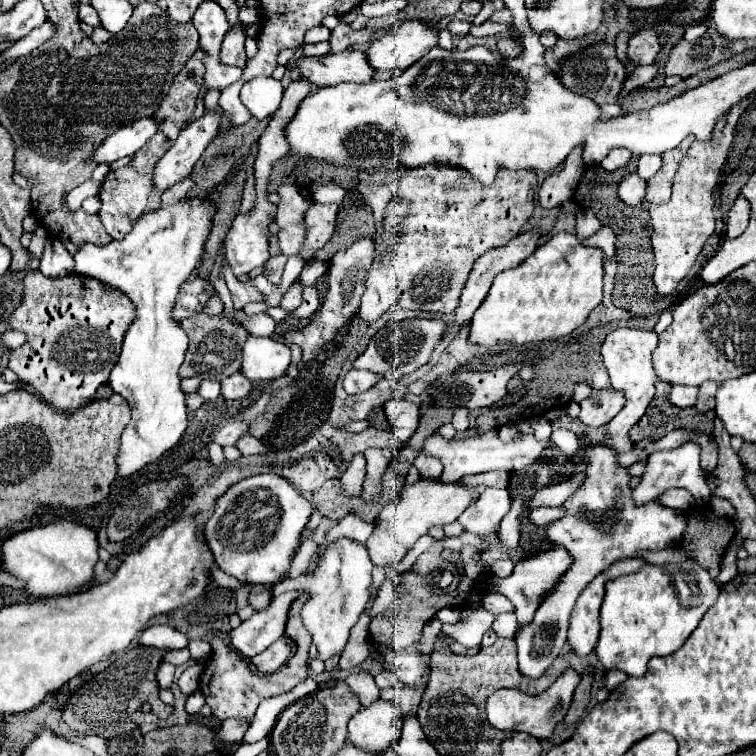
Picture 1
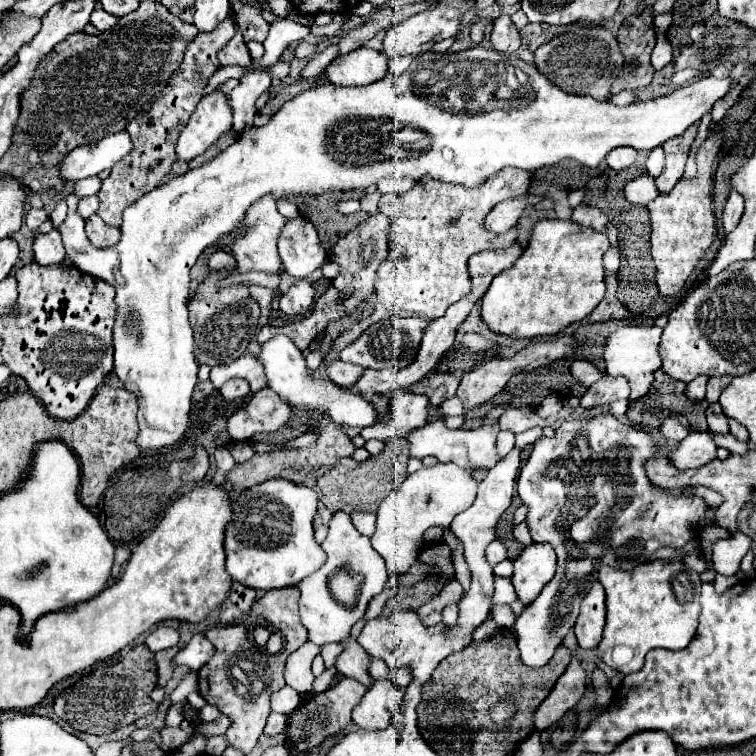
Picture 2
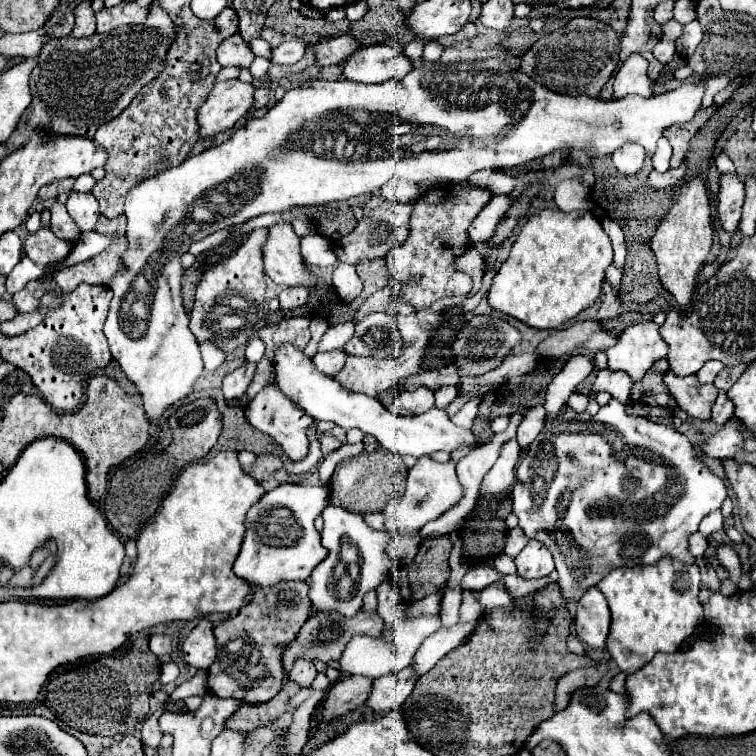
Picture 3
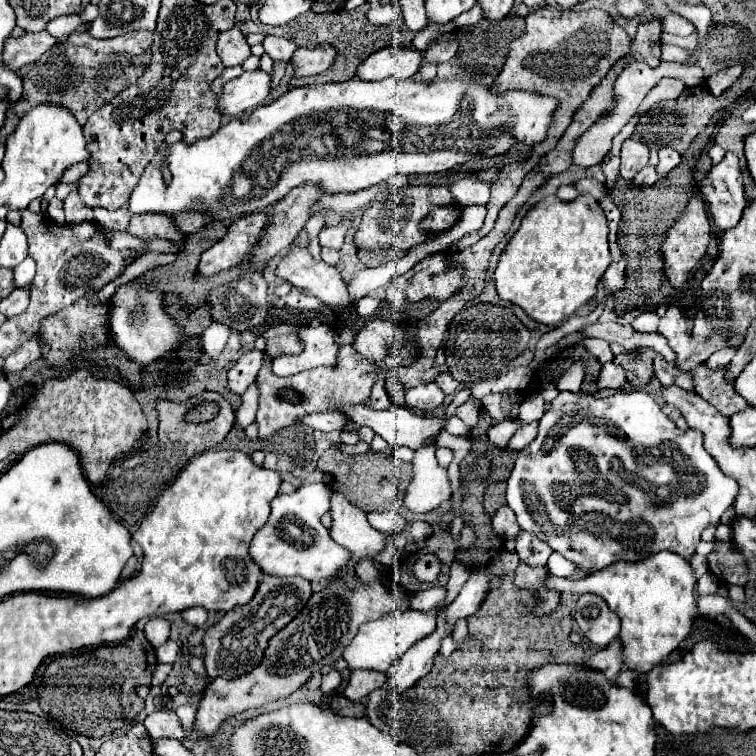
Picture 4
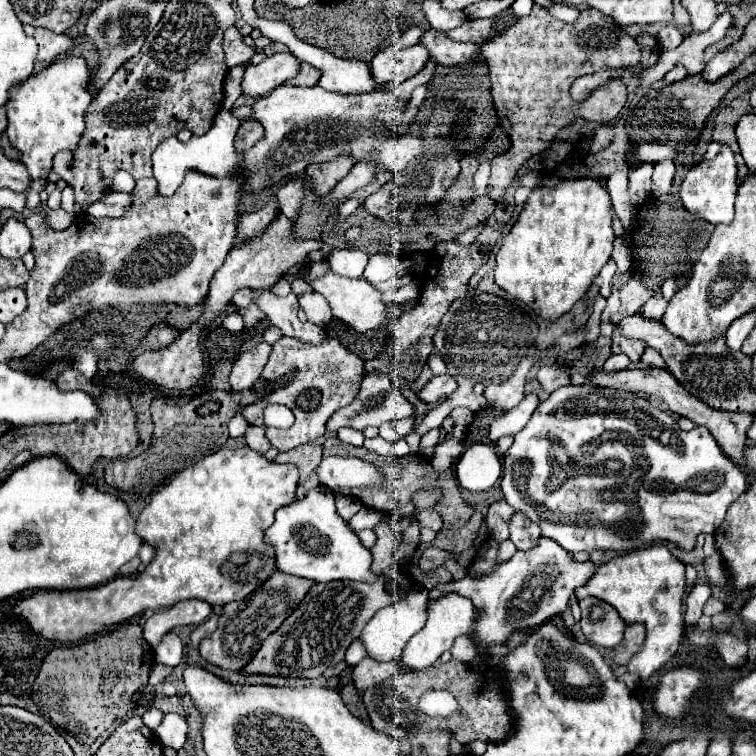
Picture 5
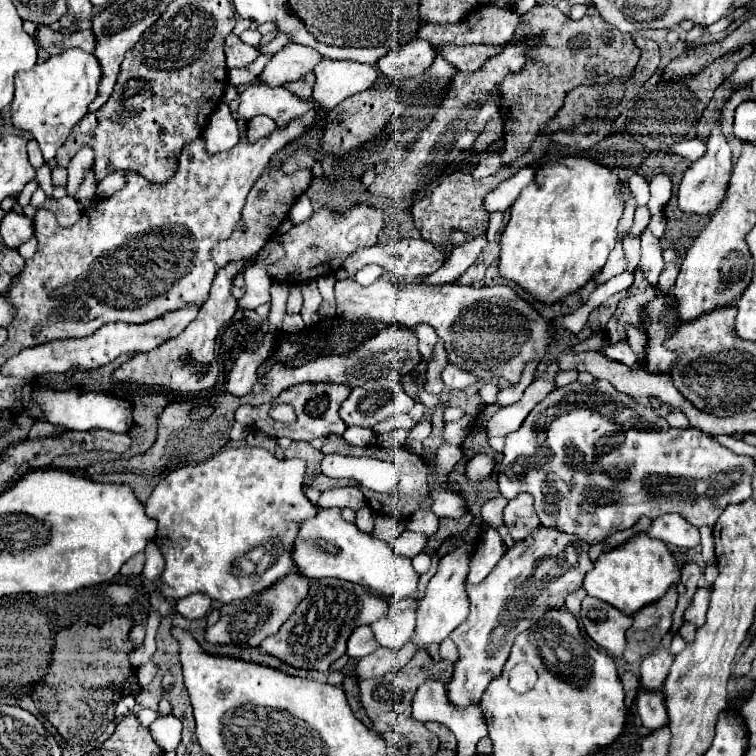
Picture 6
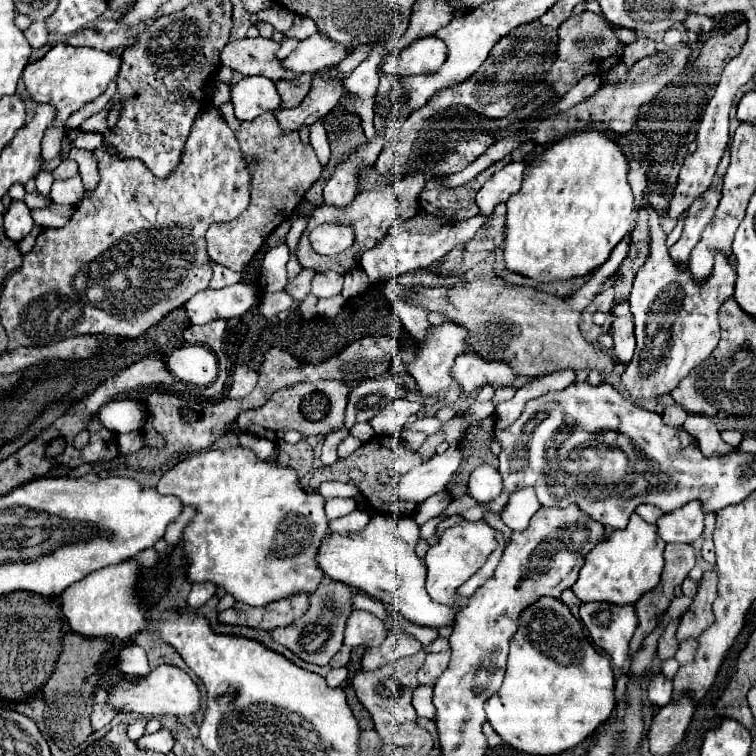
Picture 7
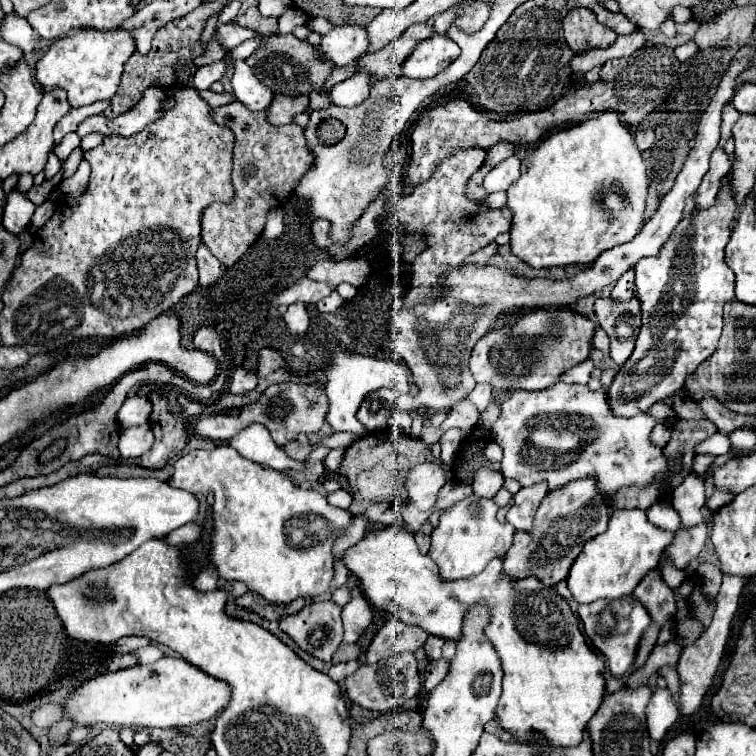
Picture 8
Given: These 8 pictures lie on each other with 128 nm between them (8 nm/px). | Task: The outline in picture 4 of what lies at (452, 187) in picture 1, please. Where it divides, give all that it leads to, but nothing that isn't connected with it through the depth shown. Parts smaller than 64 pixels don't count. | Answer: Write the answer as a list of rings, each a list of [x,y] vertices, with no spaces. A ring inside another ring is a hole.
[[[454,204],[438,206],[436,210],[432,210],[432,214],[428,214],[420,222],[420,230],[430,232],[430,234],[440,234],[440,232],[450,230],[458,220],[460,220],[460,210]]]

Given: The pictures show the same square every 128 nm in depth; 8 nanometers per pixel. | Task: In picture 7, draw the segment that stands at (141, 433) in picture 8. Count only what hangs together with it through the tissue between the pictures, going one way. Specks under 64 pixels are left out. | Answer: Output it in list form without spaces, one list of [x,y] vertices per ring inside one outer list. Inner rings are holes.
[[[128,432],[128,434],[120,434],[118,436],[118,450],[120,450],[120,454],[128,456],[132,452],[138,452],[140,448],[142,448],[140,432]]]

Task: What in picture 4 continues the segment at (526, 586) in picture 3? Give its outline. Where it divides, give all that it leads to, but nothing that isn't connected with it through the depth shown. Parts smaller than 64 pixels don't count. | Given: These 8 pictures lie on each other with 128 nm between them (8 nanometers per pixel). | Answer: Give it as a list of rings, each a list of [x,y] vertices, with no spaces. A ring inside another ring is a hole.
[[[666,550],[642,562],[616,562],[576,582],[552,576],[552,580],[546,580],[544,586],[560,594],[592,592],[602,596],[608,608],[616,612],[618,618],[622,620],[618,638],[622,642],[624,664],[626,668],[636,670],[640,674],[652,670],[656,664],[660,664],[680,646],[680,642],[690,634],[692,620],[698,614],[696,596],[694,596],[694,586],[696,586],[694,570],[690,562],[686,562],[682,556],[676,556],[674,552],[666,552]]]

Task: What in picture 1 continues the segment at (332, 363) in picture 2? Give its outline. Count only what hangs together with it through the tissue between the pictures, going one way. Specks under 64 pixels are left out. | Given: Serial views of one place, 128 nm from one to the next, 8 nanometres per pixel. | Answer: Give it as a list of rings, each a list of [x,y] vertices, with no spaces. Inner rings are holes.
[[[352,368],[346,378],[344,378],[344,390],[348,394],[358,394],[358,392],[366,392],[372,386],[378,384],[378,376],[368,372],[368,370],[356,370]]]

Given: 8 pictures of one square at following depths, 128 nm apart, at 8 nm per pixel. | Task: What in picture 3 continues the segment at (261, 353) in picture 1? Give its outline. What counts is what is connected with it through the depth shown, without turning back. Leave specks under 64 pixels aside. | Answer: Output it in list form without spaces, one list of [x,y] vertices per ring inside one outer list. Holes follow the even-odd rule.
[[[288,342],[280,344],[276,348],[272,364],[274,364],[274,372],[276,372],[274,384],[282,390],[282,394],[288,400],[292,400],[308,416],[312,416],[314,420],[334,422],[336,426],[346,428],[346,430],[360,428],[362,432],[372,434],[380,446],[400,454],[400,456],[410,454],[414,458],[420,458],[420,456],[428,456],[438,450],[444,450],[450,454],[460,446],[468,446],[470,450],[474,450],[478,446],[476,436],[470,430],[452,424],[444,410],[432,408],[430,412],[426,412],[422,416],[408,416],[408,418],[394,416],[376,398],[346,390],[338,380],[318,372],[316,366],[312,364],[312,360],[302,350],[298,350],[296,346],[292,346]]]

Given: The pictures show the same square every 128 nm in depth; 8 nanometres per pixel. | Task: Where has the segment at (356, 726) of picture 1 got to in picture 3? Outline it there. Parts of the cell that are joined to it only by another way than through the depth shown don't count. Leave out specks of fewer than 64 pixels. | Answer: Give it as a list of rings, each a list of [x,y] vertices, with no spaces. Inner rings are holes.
[[[410,666],[396,674],[376,678],[372,684],[372,692],[366,700],[366,712],[374,714],[374,716],[382,716],[382,714],[398,708],[410,696],[416,680],[418,678]]]

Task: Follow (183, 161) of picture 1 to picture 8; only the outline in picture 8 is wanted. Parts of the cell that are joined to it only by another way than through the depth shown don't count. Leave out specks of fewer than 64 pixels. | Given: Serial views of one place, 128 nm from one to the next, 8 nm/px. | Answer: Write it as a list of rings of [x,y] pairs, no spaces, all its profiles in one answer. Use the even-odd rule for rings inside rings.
[[[334,26],[330,32],[322,36],[320,44],[314,48],[318,52],[318,58],[328,60],[334,66],[346,66],[366,52],[366,28]]]

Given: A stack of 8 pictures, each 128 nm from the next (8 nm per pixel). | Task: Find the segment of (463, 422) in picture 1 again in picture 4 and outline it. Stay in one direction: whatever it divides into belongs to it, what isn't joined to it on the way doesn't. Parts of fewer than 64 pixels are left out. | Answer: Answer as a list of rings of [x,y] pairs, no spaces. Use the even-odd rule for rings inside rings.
[[[444,372],[444,374],[440,374],[438,378],[436,378],[436,384],[440,386],[440,390],[446,394],[446,396],[452,396],[458,388],[460,388],[460,384],[450,376],[450,372]]]

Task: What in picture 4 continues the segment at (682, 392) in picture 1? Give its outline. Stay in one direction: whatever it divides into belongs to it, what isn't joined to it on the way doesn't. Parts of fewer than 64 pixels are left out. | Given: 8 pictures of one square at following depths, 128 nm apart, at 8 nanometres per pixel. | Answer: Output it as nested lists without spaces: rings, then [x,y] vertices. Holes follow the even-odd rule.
[[[730,346],[728,348],[722,348],[722,350],[718,350],[718,352],[714,352],[708,360],[706,360],[706,366],[710,368],[710,370],[718,370],[718,368],[724,368],[730,360],[732,360],[732,356],[734,356],[734,352],[736,350],[732,350]]]

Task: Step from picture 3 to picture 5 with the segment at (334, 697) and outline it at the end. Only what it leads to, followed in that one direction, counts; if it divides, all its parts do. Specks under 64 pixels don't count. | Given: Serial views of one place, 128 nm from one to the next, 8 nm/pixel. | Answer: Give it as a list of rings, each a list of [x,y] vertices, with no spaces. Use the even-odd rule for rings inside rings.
[[[364,658],[352,670],[354,686],[358,688],[358,692],[364,692],[366,688],[372,688],[372,686],[388,680],[390,676],[394,676],[398,672],[398,666],[400,666],[400,662],[376,662],[372,658]]]

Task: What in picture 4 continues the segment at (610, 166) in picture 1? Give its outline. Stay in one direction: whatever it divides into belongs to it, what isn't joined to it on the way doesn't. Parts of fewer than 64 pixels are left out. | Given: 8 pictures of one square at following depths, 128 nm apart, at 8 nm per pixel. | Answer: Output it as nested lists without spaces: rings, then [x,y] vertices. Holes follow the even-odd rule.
[[[628,138],[622,142],[620,150],[620,176],[626,180],[632,180],[646,164],[648,164],[648,148],[640,140]]]

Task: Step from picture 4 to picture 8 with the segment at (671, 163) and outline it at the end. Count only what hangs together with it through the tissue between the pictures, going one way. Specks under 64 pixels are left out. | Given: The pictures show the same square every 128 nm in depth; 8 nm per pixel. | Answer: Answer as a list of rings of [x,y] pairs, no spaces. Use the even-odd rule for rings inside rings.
[[[728,176],[722,180],[716,204],[710,210],[693,210],[689,218],[683,219],[674,229],[658,256],[642,258],[636,266],[634,296],[640,300],[642,326],[636,340],[636,348],[628,362],[616,374],[610,386],[610,404],[616,416],[636,416],[648,412],[648,408],[660,400],[678,394],[686,378],[716,350],[722,332],[722,306],[734,298],[734,272],[724,264],[724,246],[730,240],[732,216],[736,214],[736,202],[728,184]]]

